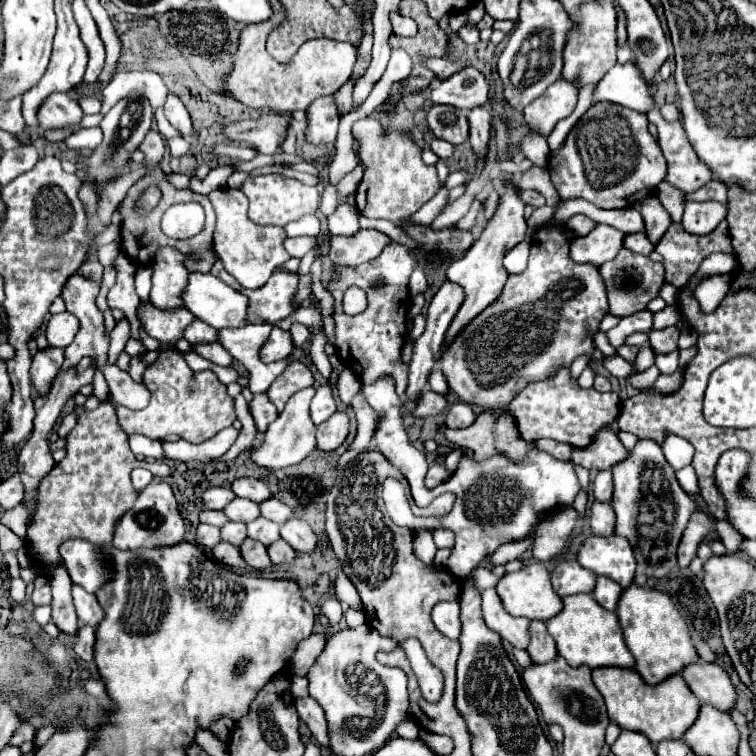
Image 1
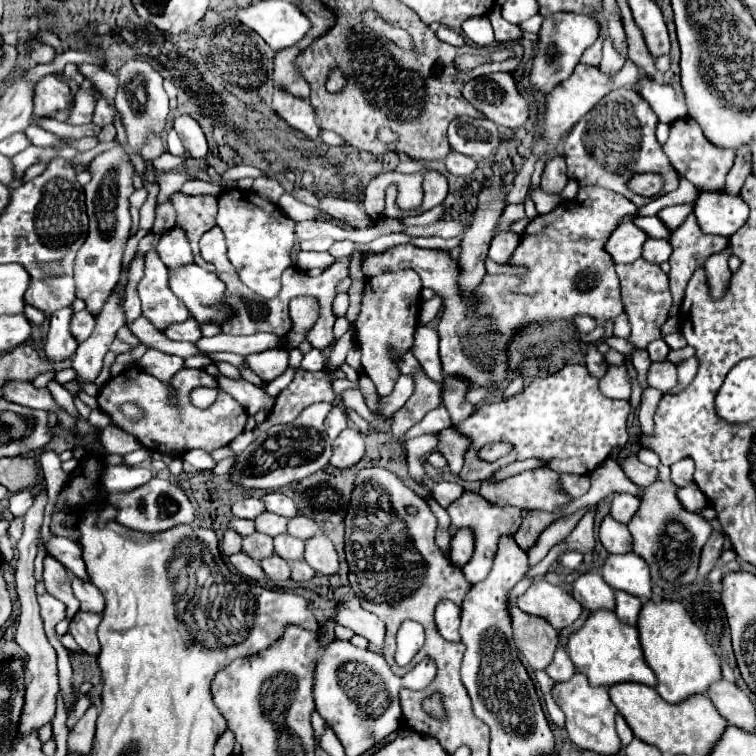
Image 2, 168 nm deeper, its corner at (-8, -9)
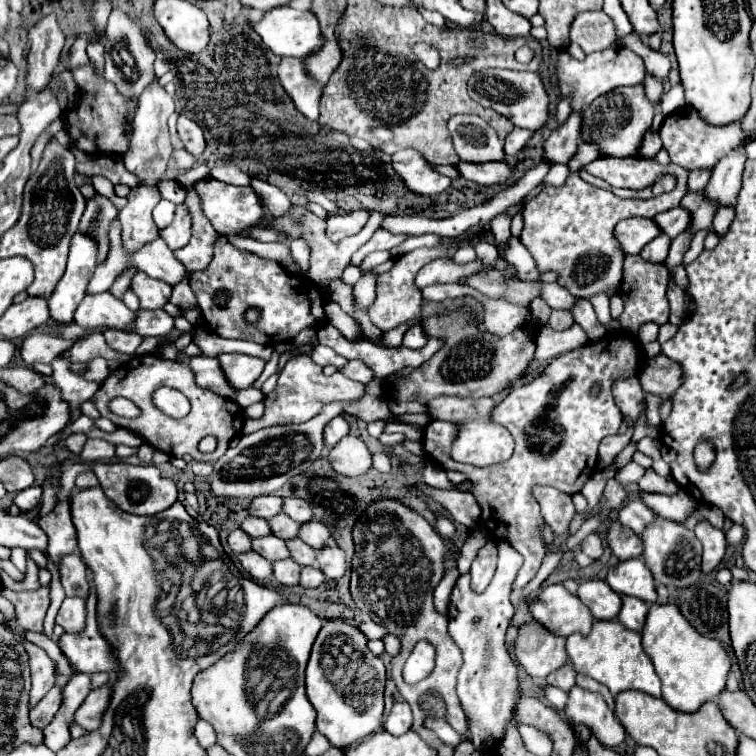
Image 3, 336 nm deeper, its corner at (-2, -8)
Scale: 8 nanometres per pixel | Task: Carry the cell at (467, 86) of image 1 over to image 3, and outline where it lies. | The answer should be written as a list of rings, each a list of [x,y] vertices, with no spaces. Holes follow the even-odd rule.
[[[483,69],[475,71],[467,81],[467,91],[473,101],[483,107],[491,107],[493,111],[505,115],[513,121],[515,127],[523,127],[529,131],[537,131],[547,121],[547,103],[549,97],[543,89],[543,83],[537,73],[529,71],[509,71],[509,69]]]

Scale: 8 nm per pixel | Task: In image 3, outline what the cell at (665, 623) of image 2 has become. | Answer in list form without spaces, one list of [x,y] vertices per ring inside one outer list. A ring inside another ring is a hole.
[[[657,605],[649,607],[649,615],[643,627],[643,649],[655,665],[655,673],[663,683],[661,699],[677,711],[693,713],[705,701],[715,699],[727,681],[731,669],[731,659],[717,639],[699,635],[689,621],[677,611],[677,605]]]

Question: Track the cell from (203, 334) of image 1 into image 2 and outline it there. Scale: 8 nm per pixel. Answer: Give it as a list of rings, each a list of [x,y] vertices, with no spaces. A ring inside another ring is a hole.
[[[185,320],[185,322],[177,322],[177,324],[171,324],[163,330],[163,334],[169,338],[169,340],[187,340],[187,342],[195,342],[201,338],[201,332],[199,332],[199,326],[195,324],[195,320]]]

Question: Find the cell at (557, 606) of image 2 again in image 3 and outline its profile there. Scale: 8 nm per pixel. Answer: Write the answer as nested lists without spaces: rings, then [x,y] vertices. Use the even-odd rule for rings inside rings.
[[[547,585],[541,589],[541,593],[529,601],[529,613],[535,621],[561,637],[569,637],[571,633],[587,635],[593,623],[591,611],[563,585]]]

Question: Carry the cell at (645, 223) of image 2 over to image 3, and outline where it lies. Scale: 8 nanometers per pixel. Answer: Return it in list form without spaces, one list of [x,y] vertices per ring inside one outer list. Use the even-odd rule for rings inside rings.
[[[675,207],[675,209],[669,209],[669,211],[655,215],[653,221],[661,229],[661,233],[675,239],[679,233],[683,233],[689,227],[689,213],[683,207]]]

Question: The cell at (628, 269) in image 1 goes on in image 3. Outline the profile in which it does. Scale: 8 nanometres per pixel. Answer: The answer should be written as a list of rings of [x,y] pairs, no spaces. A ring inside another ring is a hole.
[[[627,255],[625,265],[623,265],[623,281],[619,285],[619,295],[625,303],[625,311],[619,317],[621,331],[637,335],[639,327],[645,323],[655,323],[655,325],[665,325],[669,317],[669,303],[665,297],[669,281],[669,271],[663,263],[649,263],[641,259],[639,255]]]

